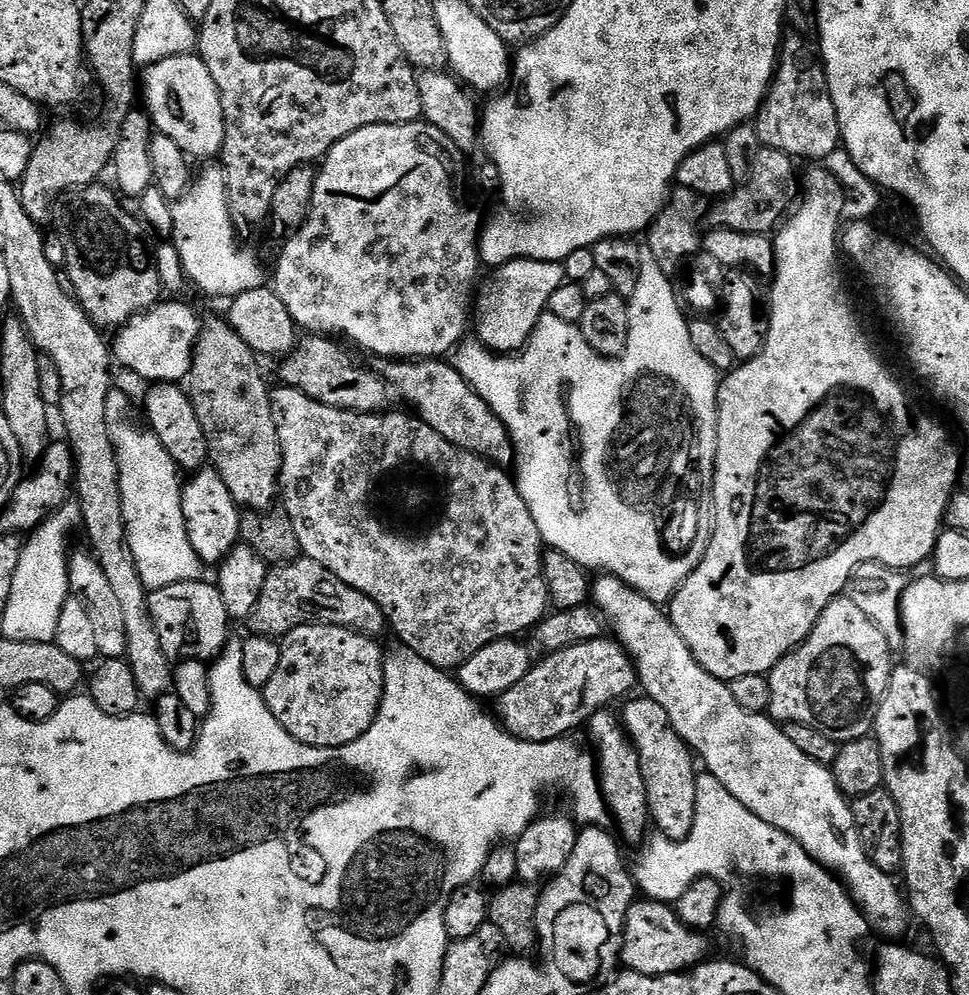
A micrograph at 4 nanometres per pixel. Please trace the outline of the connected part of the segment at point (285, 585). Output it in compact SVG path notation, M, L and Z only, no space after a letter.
M301 558L289 564L275 565L269 571L266 586L262 586L262 595L258 598L258 606L254 606L254 610L248 615L246 621L246 627L249 628L247 631L251 635L273 638L282 638L286 634L290 634L290 630L303 624L333 624L343 628L355 628L364 636L373 638L379 637L379 632L385 631L386 628L384 611L380 609L378 602L374 602L374 598L354 590L354 586L346 586L346 582L342 582L342 578L330 574L330 570L326 570L326 566L307 558Z

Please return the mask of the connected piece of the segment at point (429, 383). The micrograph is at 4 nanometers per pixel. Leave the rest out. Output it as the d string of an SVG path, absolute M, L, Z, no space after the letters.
M380 358L375 361L374 371L388 383L389 389L396 392L409 404L415 415L430 426L430 430L438 430L446 442L466 450L470 454L489 460L505 470L513 467L516 459L516 447L508 436L506 426L494 414L494 410L478 395L462 378L455 363L444 358L435 360L393 360Z

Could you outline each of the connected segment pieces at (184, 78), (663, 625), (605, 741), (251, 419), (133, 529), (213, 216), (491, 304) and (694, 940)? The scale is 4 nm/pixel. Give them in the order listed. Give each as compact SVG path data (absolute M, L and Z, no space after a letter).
M189 54L187 56L175 56L174 58L162 58L162 62L154 62L147 65L142 72L142 104L148 113L149 119L152 121L153 129L159 135L166 138L174 138L174 142L178 142L178 146L182 146L182 150L189 158L196 156L200 160L208 160L219 157L220 148L224 145L224 115L222 114L222 98L218 94L218 86L214 86L214 78L210 78L210 70L206 70L206 62L202 62L199 55Z
M600 574L597 577L590 588L591 603L610 625L611 631L612 628L616 631L613 632L615 639L632 657L639 687L644 687L643 695L658 702L658 706L666 710L676 733L699 759L700 756L704 759L708 767L705 768L707 775L718 778L718 782L722 782L722 786L726 786L726 790L730 790L730 794L734 794L734 798L738 798L738 802L742 802L750 814L758 814L762 822L794 838L794 842L798 842L806 854L813 856L822 867L835 874L875 931L877 928L884 938L900 938L908 928L908 916L910 920L909 901L901 885L896 885L889 873L878 870L878 866L870 862L856 829L849 797L836 785L831 767L814 762L814 758L806 758L806 754L802 754L802 750L798 750L798 746L786 738L783 727L770 716L750 713L738 706L729 685L714 678L712 672L706 671L704 665L698 663L688 641L678 634L671 615L661 605L647 600L641 592L636 592L617 576Z
M612 710L593 714L586 725L587 732L596 758L600 793L613 821L616 820L618 824L619 837L630 844L636 844L635 846L641 845L647 837L646 830L650 828L651 816L645 779L642 778L640 756L624 730L621 717L617 713L615 716Z
M227 319L203 321L200 336L196 339L196 349L192 351L192 368L188 371L186 391L202 422L202 434L206 434L208 459L211 467L226 482L226 490L236 499L241 509L253 512L267 512L277 503L282 488L284 456L280 452L280 439L274 422L272 393L270 384L260 373L261 361L242 338L228 325Z
M120 424L112 428L112 441L116 443L120 471L122 514L138 574L149 590L201 579L202 565L198 554L194 554L194 546L190 546L182 514L181 469L177 468L174 458L166 454L162 442L158 442L151 430L141 428L135 428L132 424Z
M208 168L193 179L188 193L172 204L174 226L170 237L182 258L184 275L208 296L231 298L246 290L265 287L264 268L252 252L236 248L238 233L224 193L224 169Z
M520 257L519 260L499 265L491 272L493 273L488 278L486 276L479 285L474 300L474 332L478 341L492 352L499 355L514 354L527 345L538 321L547 311L551 295L560 285L567 283L566 267L561 261L530 260Z
M647 898L637 899L628 908L624 923L622 964L625 969L647 976L669 976L686 972L709 959L708 940L703 931L688 928L676 916L675 907Z

